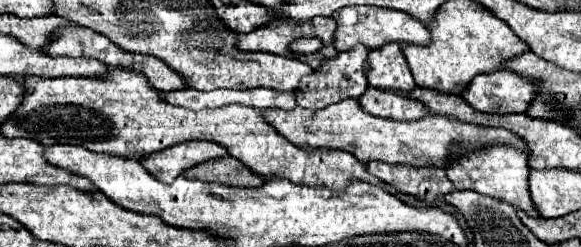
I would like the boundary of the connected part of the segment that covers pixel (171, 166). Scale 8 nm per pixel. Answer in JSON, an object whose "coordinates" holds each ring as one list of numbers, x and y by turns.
{"coordinates":[[185,141,157,155,147,155,145,159,141,159,141,165,163,183,173,183,173,179,181,175,185,169,209,159,217,159,225,153,227,149,213,141]]}

